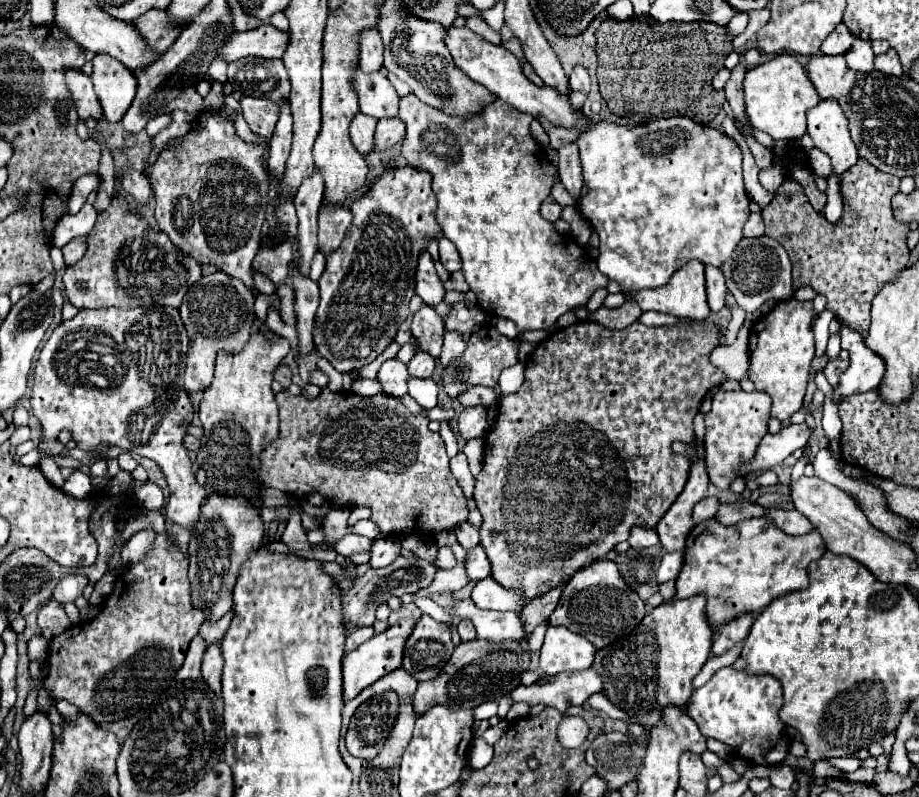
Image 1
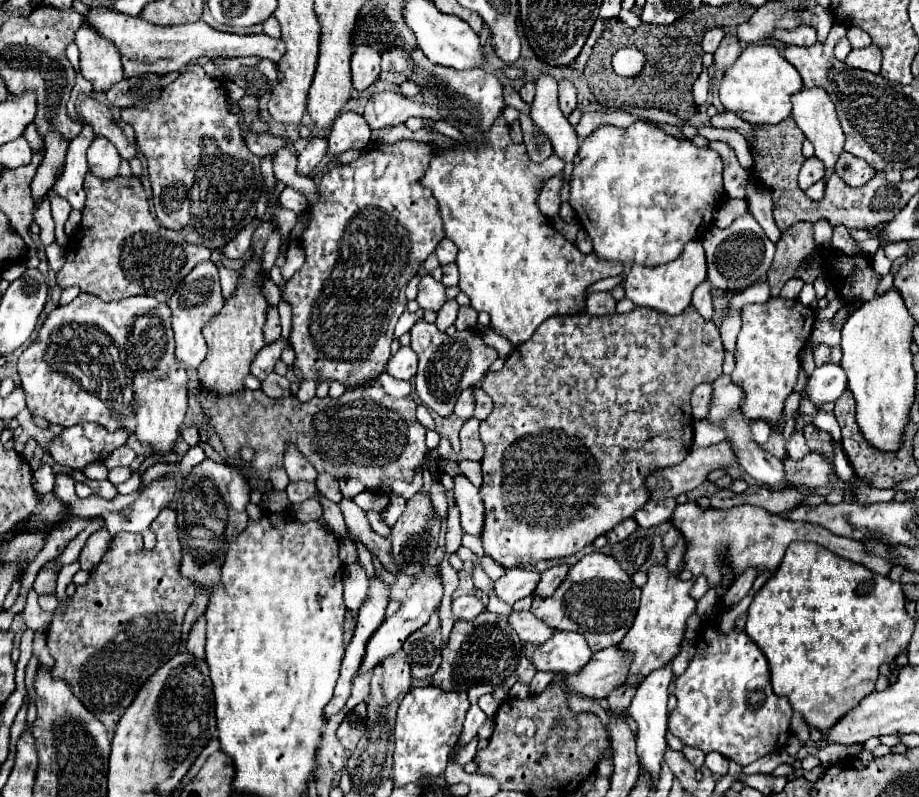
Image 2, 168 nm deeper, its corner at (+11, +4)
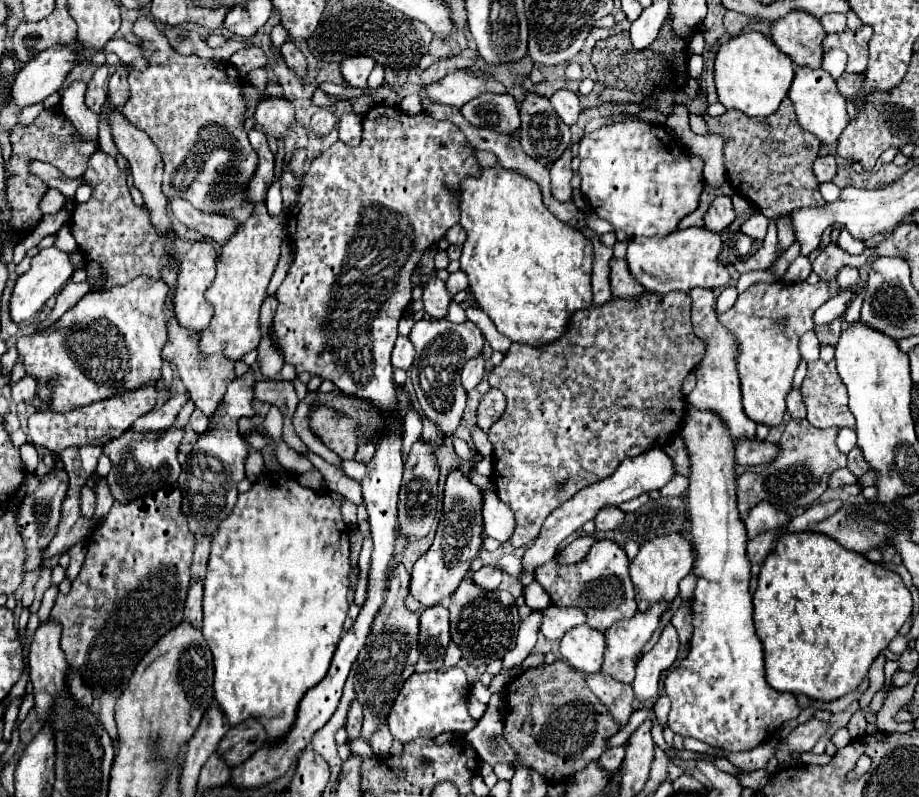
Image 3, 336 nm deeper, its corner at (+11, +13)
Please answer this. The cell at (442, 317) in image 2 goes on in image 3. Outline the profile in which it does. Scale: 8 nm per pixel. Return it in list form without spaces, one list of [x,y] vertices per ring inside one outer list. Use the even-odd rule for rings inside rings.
[[[458,269],[456,273],[450,273],[450,277],[446,281],[446,287],[448,287],[450,295],[456,295],[458,291],[462,291],[462,289],[468,287],[468,275],[462,269]]]

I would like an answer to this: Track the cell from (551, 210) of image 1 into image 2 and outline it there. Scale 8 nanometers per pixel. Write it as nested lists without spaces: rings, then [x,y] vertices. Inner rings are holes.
[[[562,174],[560,176],[554,176],[550,180],[544,182],[544,186],[540,188],[540,194],[538,194],[538,208],[544,216],[554,216],[558,210],[560,210],[560,186],[562,186]]]

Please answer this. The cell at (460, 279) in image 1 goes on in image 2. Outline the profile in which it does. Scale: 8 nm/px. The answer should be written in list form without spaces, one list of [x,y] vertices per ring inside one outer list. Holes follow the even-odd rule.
[[[448,264],[448,266],[442,268],[442,270],[444,270],[442,284],[444,284],[446,288],[450,288],[450,286],[458,286],[458,270],[456,270],[456,266],[454,266],[454,264]]]

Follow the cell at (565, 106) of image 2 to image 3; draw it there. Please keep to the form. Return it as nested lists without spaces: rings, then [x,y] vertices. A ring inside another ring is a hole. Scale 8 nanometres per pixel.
[[[560,89],[556,91],[552,97],[550,97],[556,113],[560,115],[560,119],[572,127],[578,123],[578,115],[582,113],[582,107],[580,107],[580,101],[578,101],[578,95],[568,91],[568,89]]]

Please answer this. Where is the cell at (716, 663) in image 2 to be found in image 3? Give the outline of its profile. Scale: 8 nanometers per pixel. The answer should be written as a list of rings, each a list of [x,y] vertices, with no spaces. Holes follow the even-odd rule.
[[[686,399],[686,415],[682,419],[680,437],[686,441],[690,459],[690,485],[688,485],[688,513],[690,529],[688,539],[694,545],[696,561],[692,573],[696,575],[696,589],[692,597],[694,633],[690,641],[690,655],[664,679],[664,691],[672,701],[668,727],[682,737],[696,737],[710,747],[724,751],[750,751],[772,739],[776,729],[800,715],[794,693],[780,693],[766,683],[762,645],[754,633],[752,623],[752,595],[750,595],[750,561],[746,557],[746,527],[736,509],[736,459],[734,441],[728,427],[710,409],[696,409]]]

